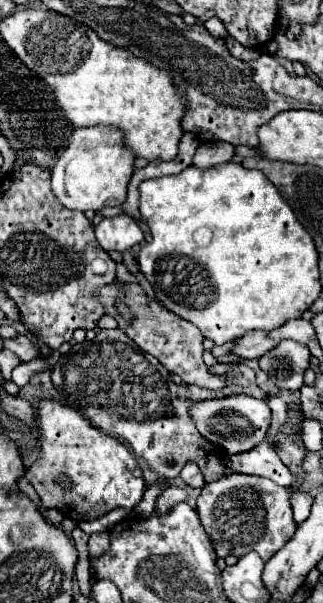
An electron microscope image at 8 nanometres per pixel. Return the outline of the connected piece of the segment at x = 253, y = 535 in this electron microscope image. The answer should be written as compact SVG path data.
M228 473L224 479L206 483L198 497L198 515L218 557L242 557L248 551L256 551L268 561L280 547L284 547L286 539L290 539L298 527L292 519L290 491L286 487L264 477L240 473Z

